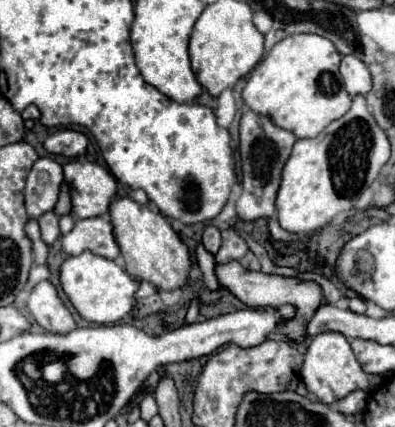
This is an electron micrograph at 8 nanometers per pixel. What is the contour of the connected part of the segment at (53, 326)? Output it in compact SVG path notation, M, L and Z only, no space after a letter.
M41 281L31 291L27 307L33 313L35 321L49 333L65 335L75 329L75 321L73 321L69 309L61 303L55 287L49 281Z

